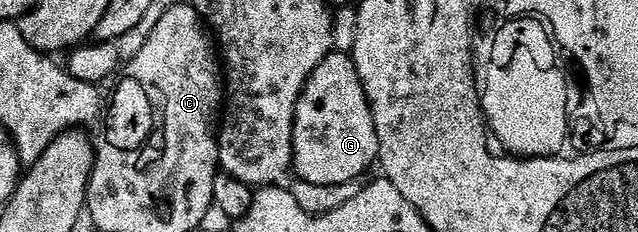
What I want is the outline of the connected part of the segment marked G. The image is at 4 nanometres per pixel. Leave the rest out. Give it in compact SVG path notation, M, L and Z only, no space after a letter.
M334 50L311 74L297 104L297 118L293 123L293 168L298 172L296 175L315 186L339 186L343 182L361 180L364 172L378 163L380 151L373 109L369 107L369 99L353 65L352 55L345 53L344 56L340 50Z

